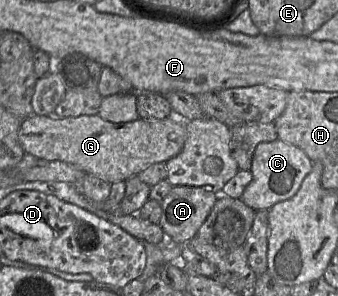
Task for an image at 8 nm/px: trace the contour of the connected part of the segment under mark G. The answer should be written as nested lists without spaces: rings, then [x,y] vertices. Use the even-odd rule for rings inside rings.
[[[32,115],[22,120],[18,138],[25,153],[41,160],[64,161],[109,183],[126,181],[147,166],[178,155],[187,137],[186,123],[171,118],[112,123],[97,115]]]

